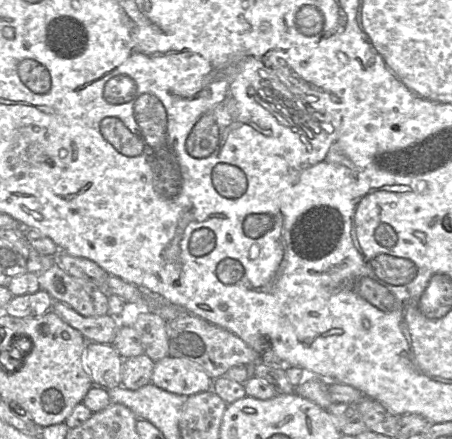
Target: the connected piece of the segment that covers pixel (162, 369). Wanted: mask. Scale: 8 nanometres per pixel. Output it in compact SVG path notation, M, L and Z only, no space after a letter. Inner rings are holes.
M167 356L155 362L151 383L170 393L190 396L212 389L213 379L187 359Z

